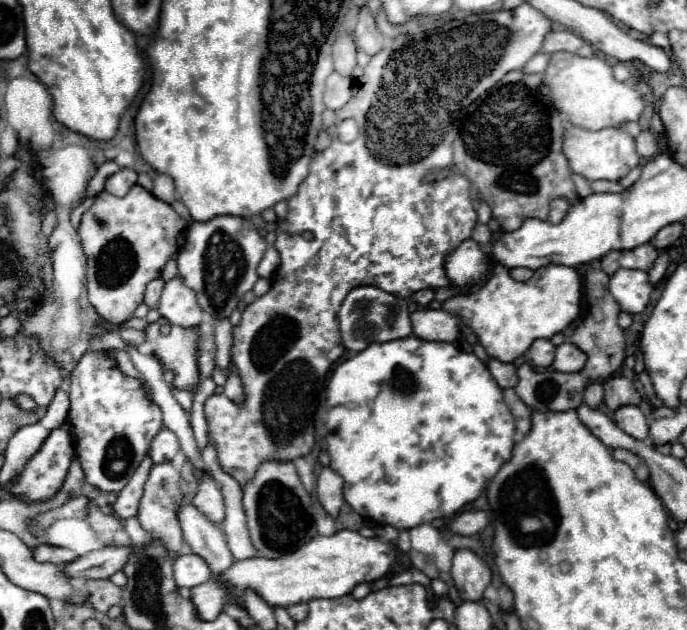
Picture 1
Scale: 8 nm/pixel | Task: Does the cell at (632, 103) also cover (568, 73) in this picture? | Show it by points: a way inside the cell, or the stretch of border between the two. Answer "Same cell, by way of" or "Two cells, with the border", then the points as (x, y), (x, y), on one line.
Same cell, by way of (600, 85)

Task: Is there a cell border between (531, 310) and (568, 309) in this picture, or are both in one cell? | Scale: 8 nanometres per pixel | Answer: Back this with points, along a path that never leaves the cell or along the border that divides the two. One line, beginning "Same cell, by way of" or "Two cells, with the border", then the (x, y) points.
Same cell, by way of (550, 308)

